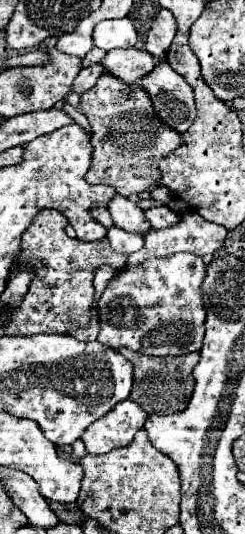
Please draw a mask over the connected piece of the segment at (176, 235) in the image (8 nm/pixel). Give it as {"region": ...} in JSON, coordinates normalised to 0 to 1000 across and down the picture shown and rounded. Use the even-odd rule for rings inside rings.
{"region":[[[755,397],[747,412],[731,416],[731,423],[698,423],[673,431],[616,431],[608,438],[592,438],[592,461],[535,476],[518,487],[518,498],[559,498],[584,494],[608,483],[673,483],[673,479],[706,479],[731,472],[771,472],[796,479],[837,479],[837,476],[869,476],[886,464],[910,461],[910,449],[927,442],[935,431],[902,427],[902,419],[869,419],[853,412],[837,412],[829,404],[804,404],[804,397]]]}

